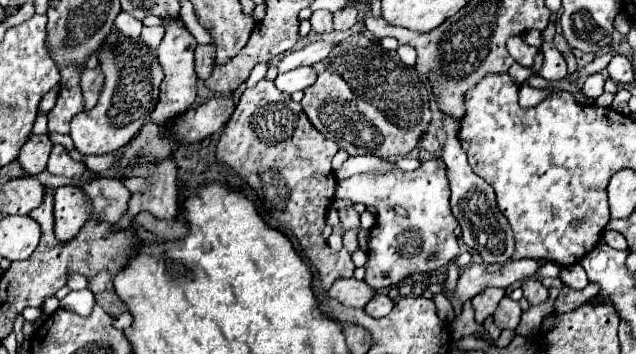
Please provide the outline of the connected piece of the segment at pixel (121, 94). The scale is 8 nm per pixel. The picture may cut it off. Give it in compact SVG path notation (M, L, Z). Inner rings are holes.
M114 30L100 50L100 68L106 76L104 90L94 110L76 114L70 124L70 138L80 154L108 154L132 140L132 136L148 120L150 110L158 102L158 86L162 82L162 66L156 54L140 40Z

